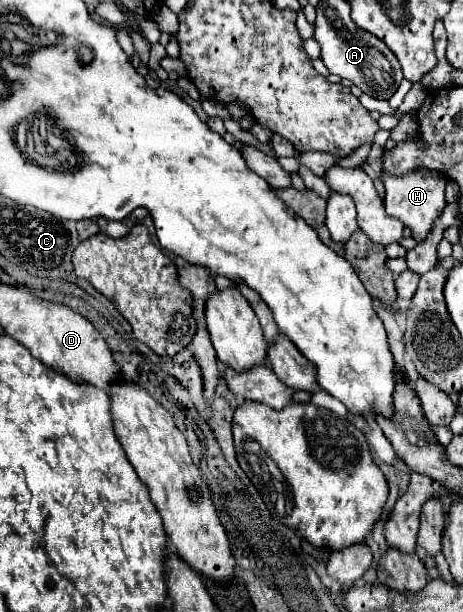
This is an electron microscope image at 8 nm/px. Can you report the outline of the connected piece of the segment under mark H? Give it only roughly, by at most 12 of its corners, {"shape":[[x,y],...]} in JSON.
{"shape":[[383,172],[387,214],[423,242],[443,214],[445,176]]}

